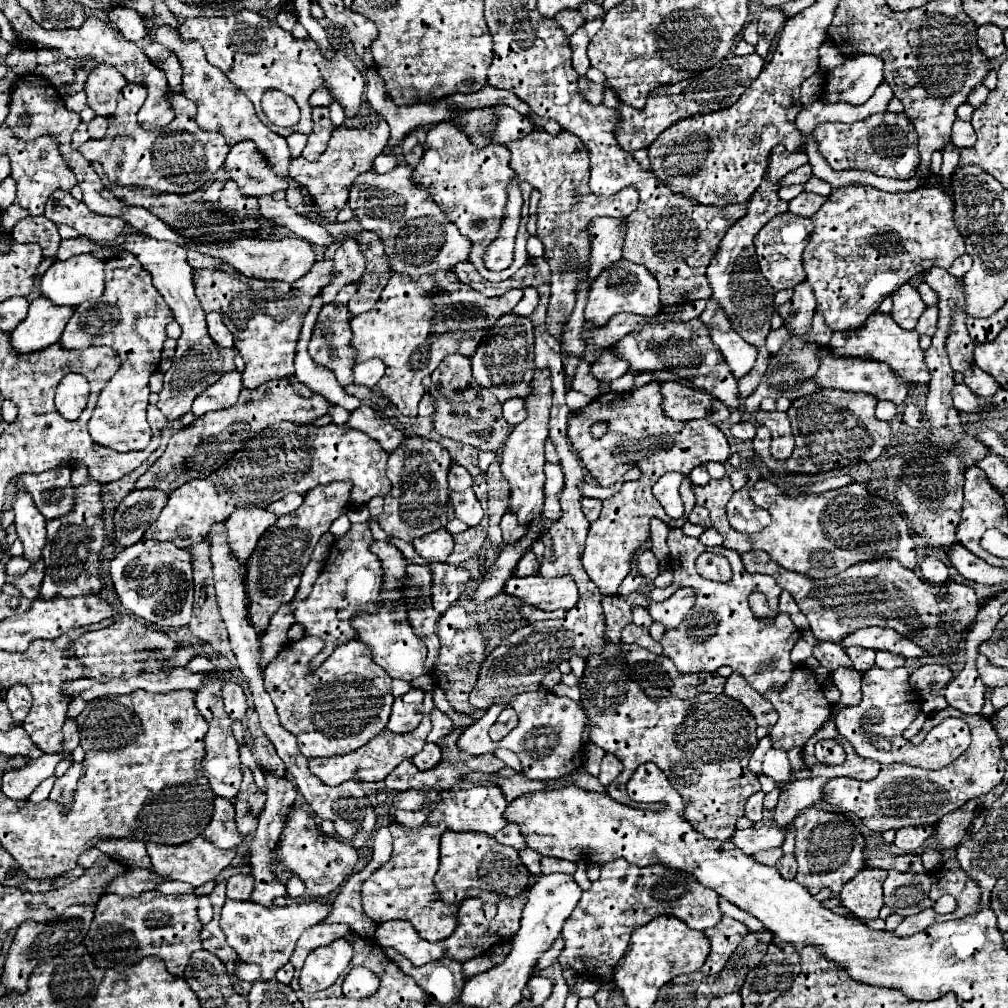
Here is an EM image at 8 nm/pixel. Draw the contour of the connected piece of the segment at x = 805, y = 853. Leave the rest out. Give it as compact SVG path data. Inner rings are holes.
M808 808L802 814L798 814L792 824L796 828L794 854L798 860L798 874L794 880L802 884L810 894L818 894L818 890L822 890L824 886L830 888L834 894L830 900L824 900L822 906L846 918L856 918L854 914L846 912L846 908L840 906L842 886L866 866L866 860L864 860L866 842L860 830L856 828L856 824L840 812L824 812L816 808Z

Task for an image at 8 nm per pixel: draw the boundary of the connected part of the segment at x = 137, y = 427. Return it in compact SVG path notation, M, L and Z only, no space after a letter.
M120 252L120 256L114 256L106 260L106 288L104 294L98 300L84 302L74 308L74 316L68 320L58 344L66 350L82 350L90 346L110 346L118 352L120 356L120 368L118 372L106 382L102 392L98 394L96 408L92 410L92 418L88 422L90 436L94 442L108 446L118 452L130 452L130 450L144 450L150 442L150 426L146 422L146 406L148 406L148 378L152 372L156 372L158 362L160 362L160 352L162 352L162 342L166 340L166 324L170 322L170 308L162 300L162 294L154 288L150 280L150 272L138 264L138 258L132 252Z

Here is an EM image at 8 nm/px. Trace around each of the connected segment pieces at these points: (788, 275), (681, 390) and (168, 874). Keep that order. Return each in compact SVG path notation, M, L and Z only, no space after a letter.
M784 212L784 214L774 216L770 222L766 222L764 228L758 232L758 236L754 238L760 270L774 290L788 290L800 284L802 280L806 280L806 272L802 268L802 250L808 242L810 232L812 232L810 218Z
M662 382L662 396L664 414L674 420L704 418L712 424L720 424L730 416L730 410L718 398L680 382Z
M196 836L194 840L190 840L186 844L178 844L178 846L146 844L146 850L148 850L148 856L152 860L152 870L158 872L158 876L188 882L188 884L192 884L196 888L210 882L210 880L214 880L218 876L218 872L222 868L226 868L232 862L232 858L236 856L236 848L220 850L214 844L210 844L208 840L204 840L202 836Z

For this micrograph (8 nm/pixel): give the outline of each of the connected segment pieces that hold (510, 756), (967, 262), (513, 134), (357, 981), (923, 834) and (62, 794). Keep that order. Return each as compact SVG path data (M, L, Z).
M498 748L498 750L494 750L494 756L496 756L496 758L502 758L502 760L506 762L506 766L510 766L510 768L514 768L516 772L520 772L520 760L518 760L518 756L516 756L514 752L510 752L510 750L502 750L502 748Z
M962 254L962 256L950 266L950 270L954 272L954 276L958 276L958 278L962 278L970 268L972 268L972 258L970 258L968 254Z
M506 105L491 107L498 117L494 132L490 136L492 144L508 144L512 140L520 140L534 128L534 122L528 116L521 115Z
M359 966L353 967L348 976L344 978L344 994L348 998L366 998L374 994L378 984L374 984L374 974L368 968Z
M906 826L896 830L896 840L894 844L902 852L914 852L916 848L922 848L926 840L932 836L934 828L932 826Z
M74 762L64 776L56 778L56 784L54 784L52 792L50 792L50 798L56 800L56 802L62 802L62 804L68 802L72 798L72 792L76 790L76 782L80 778L80 770L82 770L82 764Z

